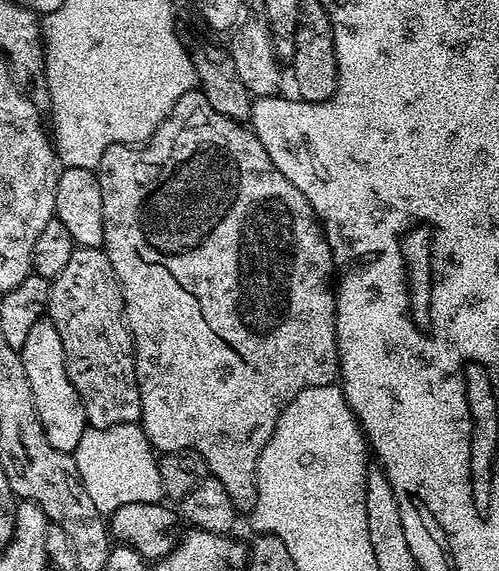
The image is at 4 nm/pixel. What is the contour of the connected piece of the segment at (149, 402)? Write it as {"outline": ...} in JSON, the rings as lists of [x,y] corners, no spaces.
{"outline":[[[197,88],[176,99],[172,111],[159,120],[148,141],[137,147],[133,144],[113,145],[104,151],[96,172],[100,195],[104,195],[104,252],[122,288],[124,320],[132,338],[142,430],[159,454],[195,449],[204,459],[209,476],[224,483],[224,491],[228,491],[228,499],[232,499],[235,511],[248,515],[256,507],[258,498],[256,471],[260,451],[264,451],[268,439],[272,439],[272,431],[284,407],[288,407],[288,403],[296,399],[302,389],[332,385],[340,377],[334,310],[336,289],[332,284],[336,270],[334,253],[326,241],[322,223],[308,199],[304,199],[304,195],[296,191],[296,187],[292,187],[280,171],[276,171],[276,163],[268,159],[268,151],[264,151],[253,129],[228,119],[228,115],[220,115],[220,111],[216,111],[216,107],[212,107],[212,103],[208,103],[206,96]]]}

